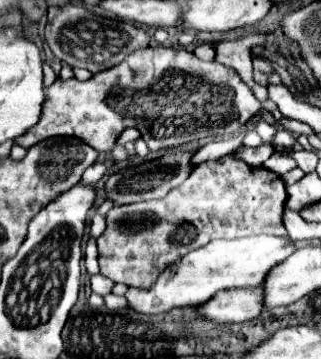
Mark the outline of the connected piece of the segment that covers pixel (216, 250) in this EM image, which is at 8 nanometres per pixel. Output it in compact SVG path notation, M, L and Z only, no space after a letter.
M257 235L257 237L245 237L245 239L233 239L233 241L211 241L205 247L199 247L195 251L189 251L179 263L167 267L155 281L151 289L137 289L131 287L127 291L129 307L139 313L165 313L173 307L185 307L185 305L201 305L209 301L217 291L223 289L235 289L235 287L255 287L263 285L269 271L283 263L291 253L295 251L295 245L283 237L273 235Z

